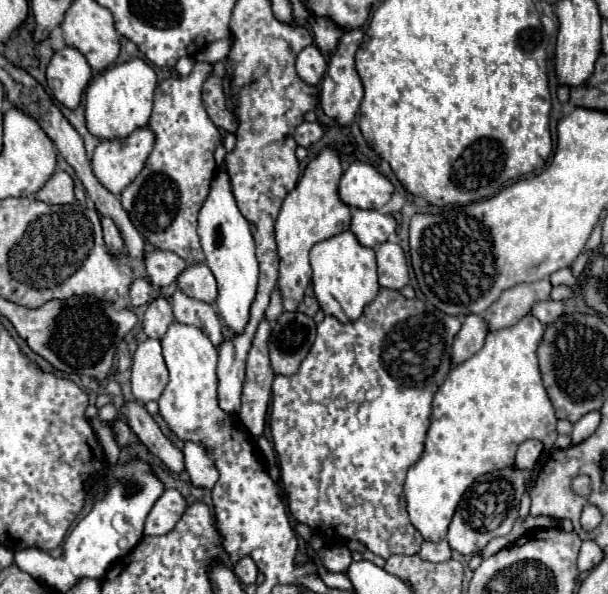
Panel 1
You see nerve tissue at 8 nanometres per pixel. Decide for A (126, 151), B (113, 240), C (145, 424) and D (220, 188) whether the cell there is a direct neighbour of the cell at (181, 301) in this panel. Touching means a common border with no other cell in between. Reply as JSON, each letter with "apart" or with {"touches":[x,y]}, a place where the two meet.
{"A":"apart","B":"apart","C":"apart","D":{"touches":[216,310]}}

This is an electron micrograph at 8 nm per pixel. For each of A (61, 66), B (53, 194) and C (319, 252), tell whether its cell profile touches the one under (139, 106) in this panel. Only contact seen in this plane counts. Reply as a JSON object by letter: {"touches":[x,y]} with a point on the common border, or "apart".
{"A":{"touches":[88,83]},"B":"apart","C":"apart"}

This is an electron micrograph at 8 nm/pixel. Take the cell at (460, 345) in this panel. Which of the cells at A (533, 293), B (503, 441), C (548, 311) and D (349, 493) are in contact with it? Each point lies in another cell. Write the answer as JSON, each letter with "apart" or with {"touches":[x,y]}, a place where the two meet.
{"A":{"touches":[486,321]},"B":{"touches":[475,353]},"C":"apart","D":{"touches":[452,342]}}

